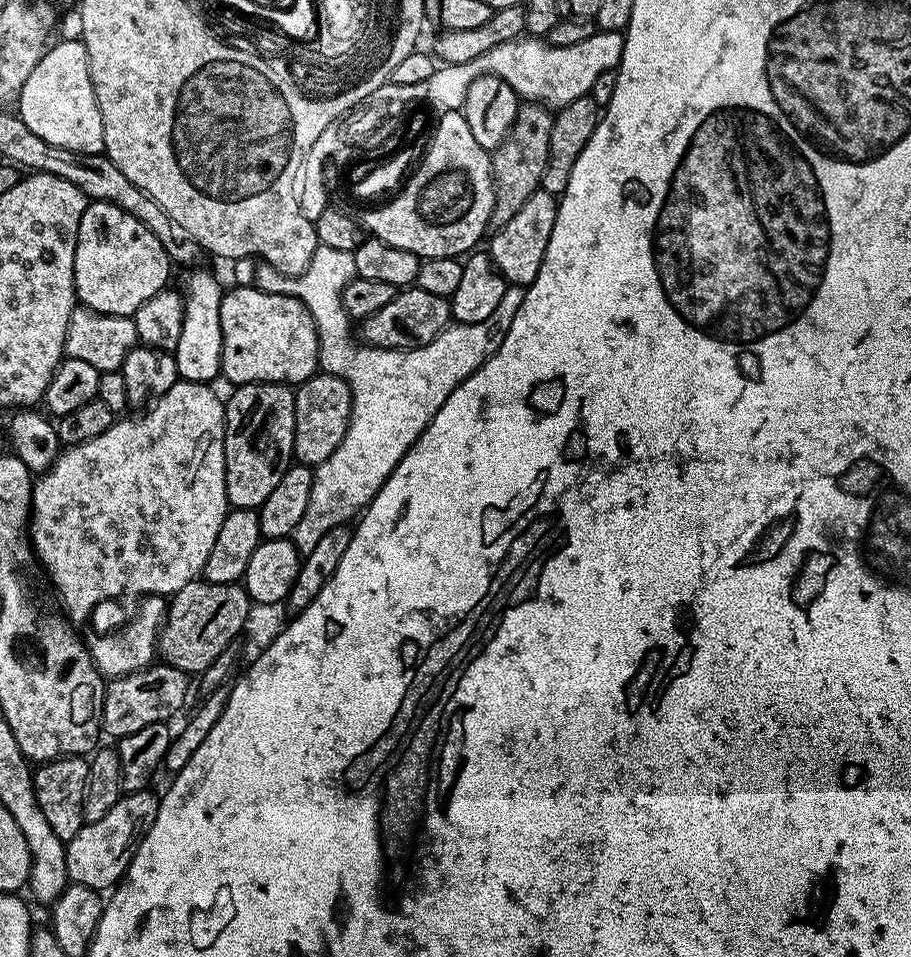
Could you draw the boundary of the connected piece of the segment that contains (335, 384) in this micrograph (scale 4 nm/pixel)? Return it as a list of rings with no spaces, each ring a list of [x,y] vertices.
[[[317,371],[295,389],[296,417],[294,418],[293,457],[299,463],[315,466],[326,462],[342,442],[352,413],[352,391],[340,376]]]

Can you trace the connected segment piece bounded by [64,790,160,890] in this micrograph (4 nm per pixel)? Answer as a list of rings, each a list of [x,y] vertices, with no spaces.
[[[152,790],[130,792],[121,795],[120,800],[110,806],[105,816],[98,818],[98,822],[86,822],[80,827],[78,834],[67,841],[64,849],[69,881],[97,890],[119,885],[159,809],[160,796],[152,793]]]

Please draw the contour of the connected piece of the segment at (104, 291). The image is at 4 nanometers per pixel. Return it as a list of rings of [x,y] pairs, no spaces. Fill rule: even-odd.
[[[93,200],[89,203],[78,226],[78,242],[74,254],[76,298],[83,307],[113,318],[135,317],[137,310],[147,300],[154,298],[154,294],[158,294],[163,288],[169,287],[168,275],[172,271],[174,265],[168,259],[166,250],[162,250],[162,242],[158,242],[158,238],[154,238],[154,234],[150,234],[150,230],[146,230],[146,226],[138,222],[138,218],[110,202]]]

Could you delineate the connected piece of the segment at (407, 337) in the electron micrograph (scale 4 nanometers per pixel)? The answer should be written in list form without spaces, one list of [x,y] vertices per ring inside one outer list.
[[[409,286],[397,291],[396,296],[382,310],[370,314],[359,325],[358,336],[363,343],[371,344],[373,348],[421,348],[438,334],[442,334],[444,329],[449,327],[452,320],[452,305],[449,297],[429,294],[427,290],[422,290],[415,286]]]

